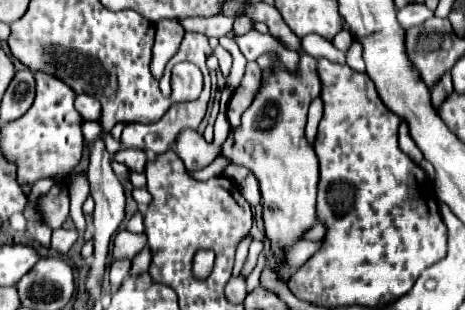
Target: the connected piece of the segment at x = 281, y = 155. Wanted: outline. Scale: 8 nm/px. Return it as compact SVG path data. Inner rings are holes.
M271 54L261 56L259 64L265 74L265 86L253 100L253 106L243 114L241 130L231 130L223 146L223 156L231 162L249 168L261 186L263 198L263 220L265 236L271 244L267 266L277 274L279 280L289 280L289 268L283 264L283 250L297 244L303 234L317 222L317 184L319 164L313 146L305 138L307 108L313 98L321 94L315 58L303 54L297 72L285 68L273 70Z

